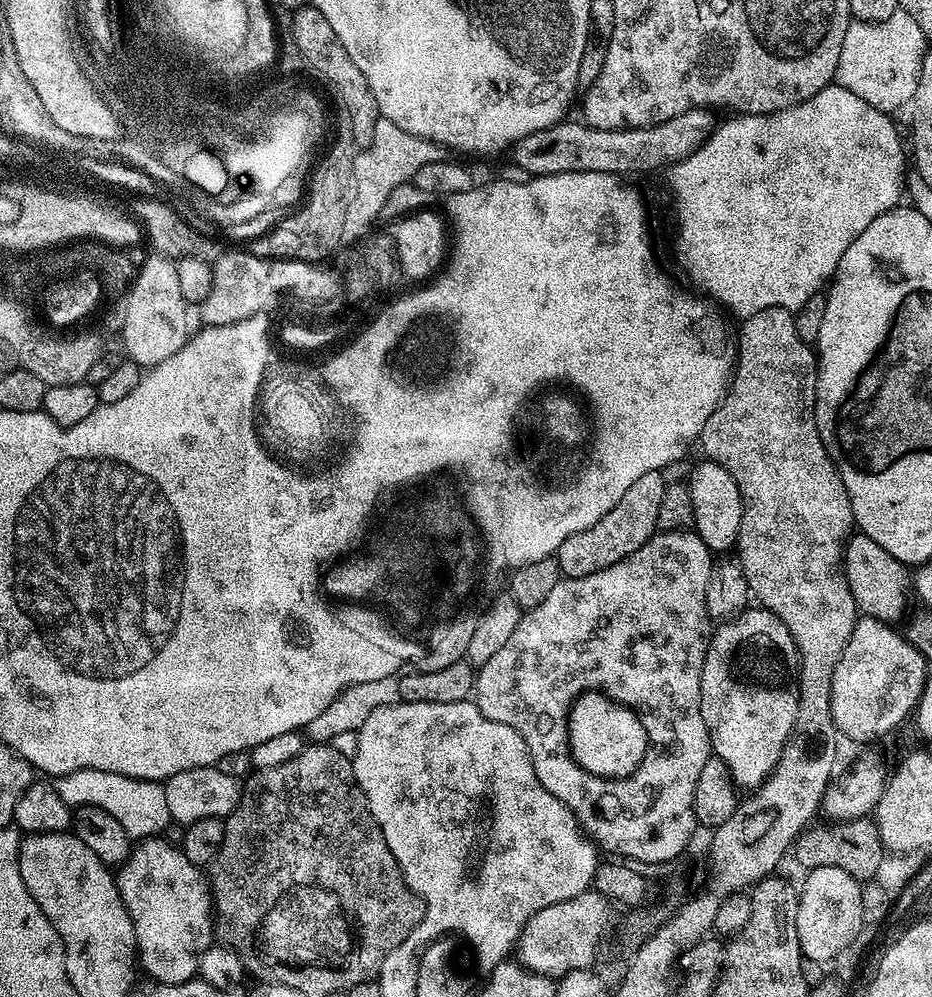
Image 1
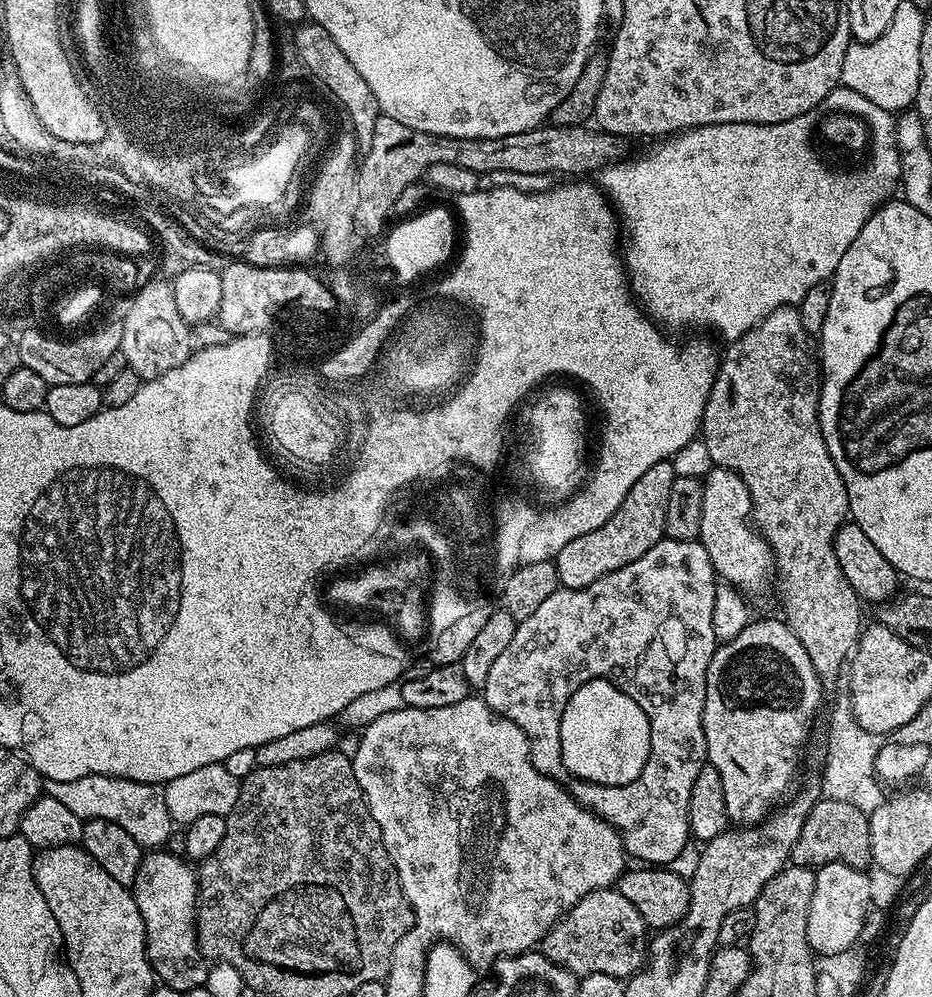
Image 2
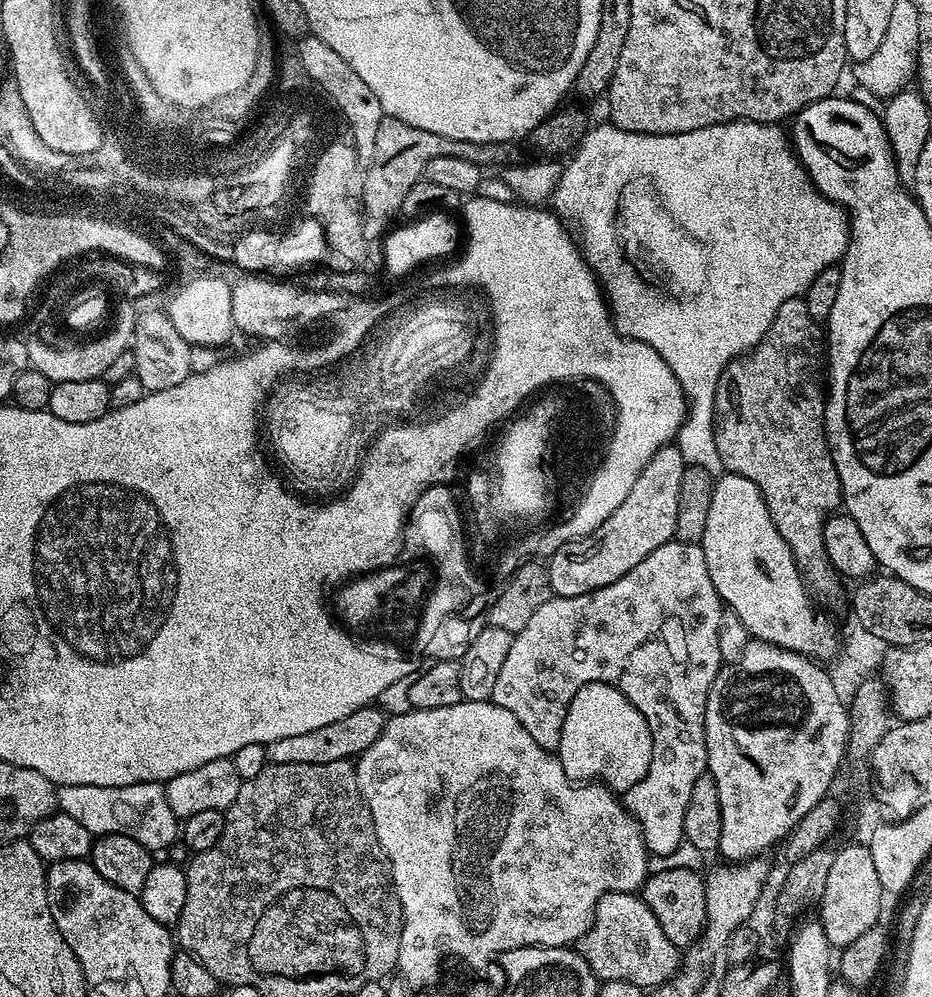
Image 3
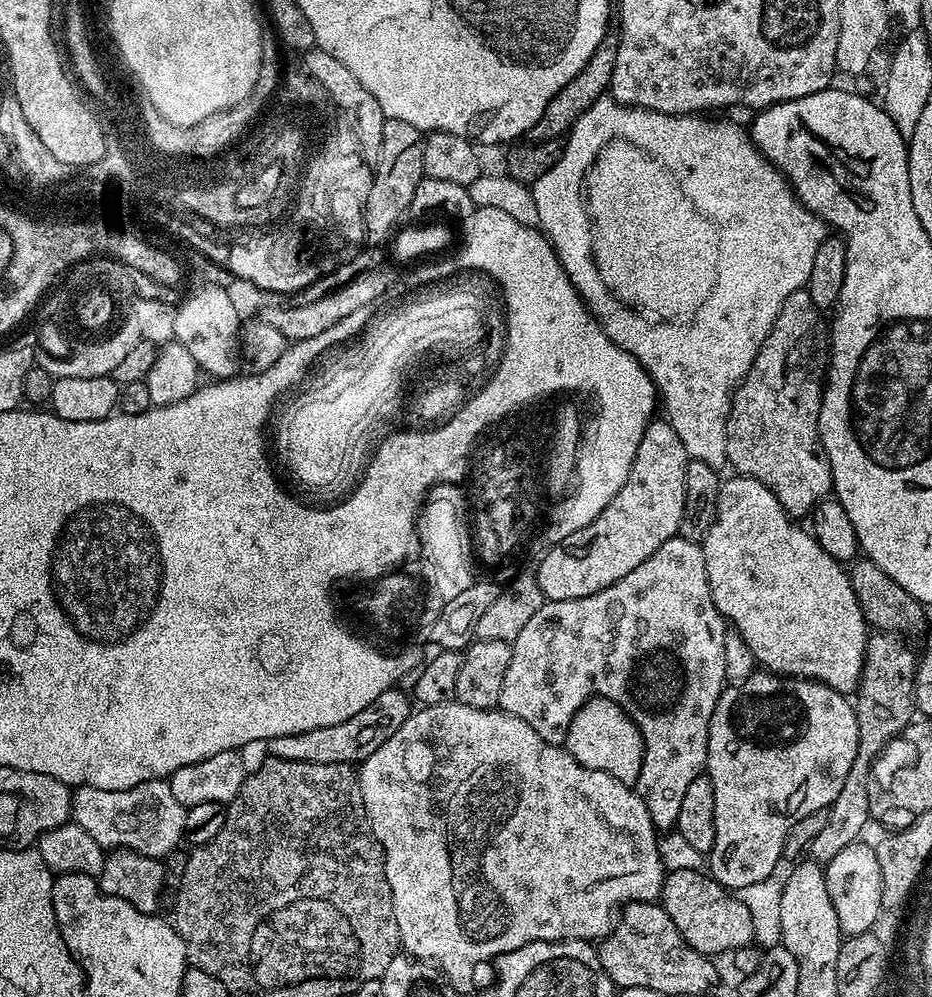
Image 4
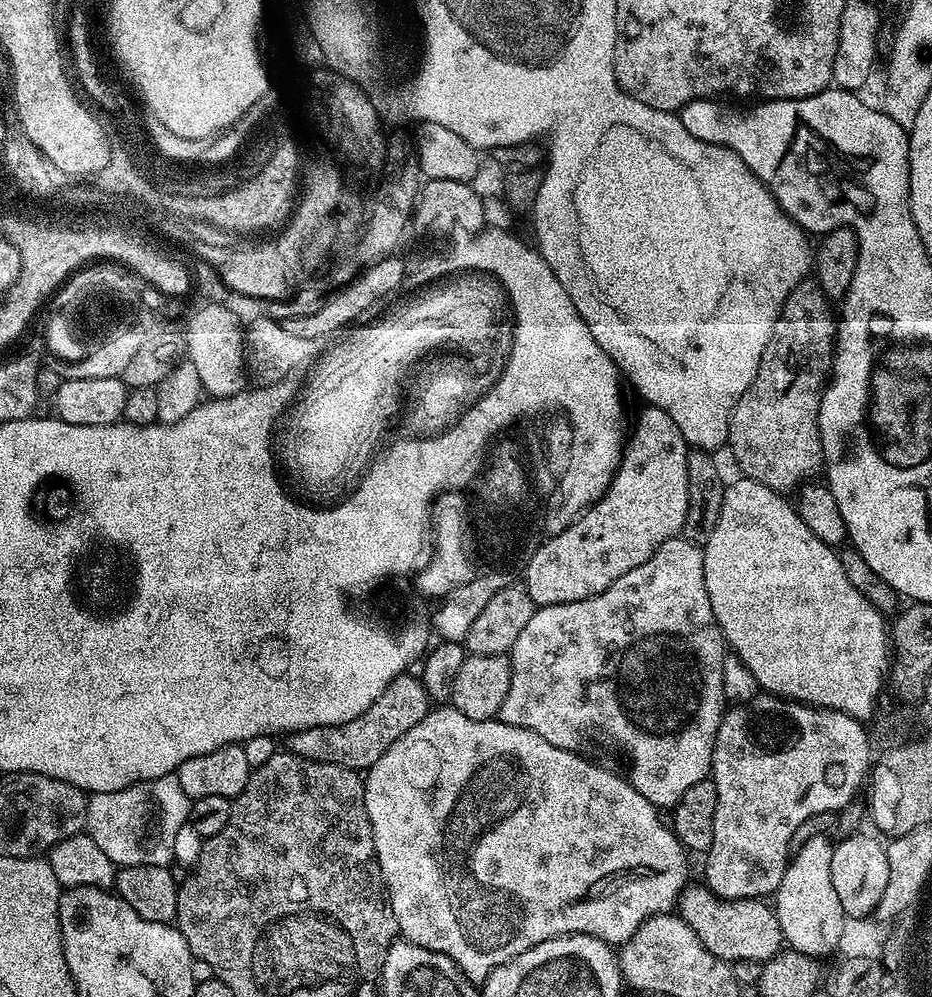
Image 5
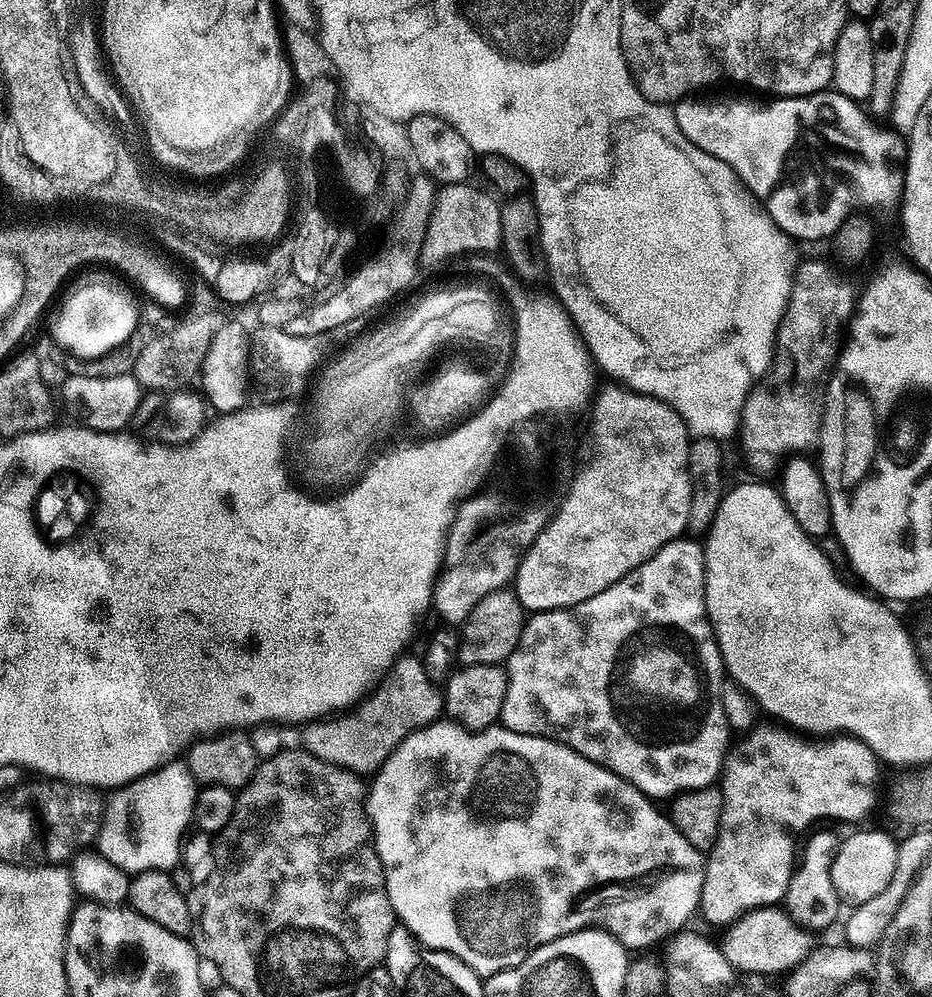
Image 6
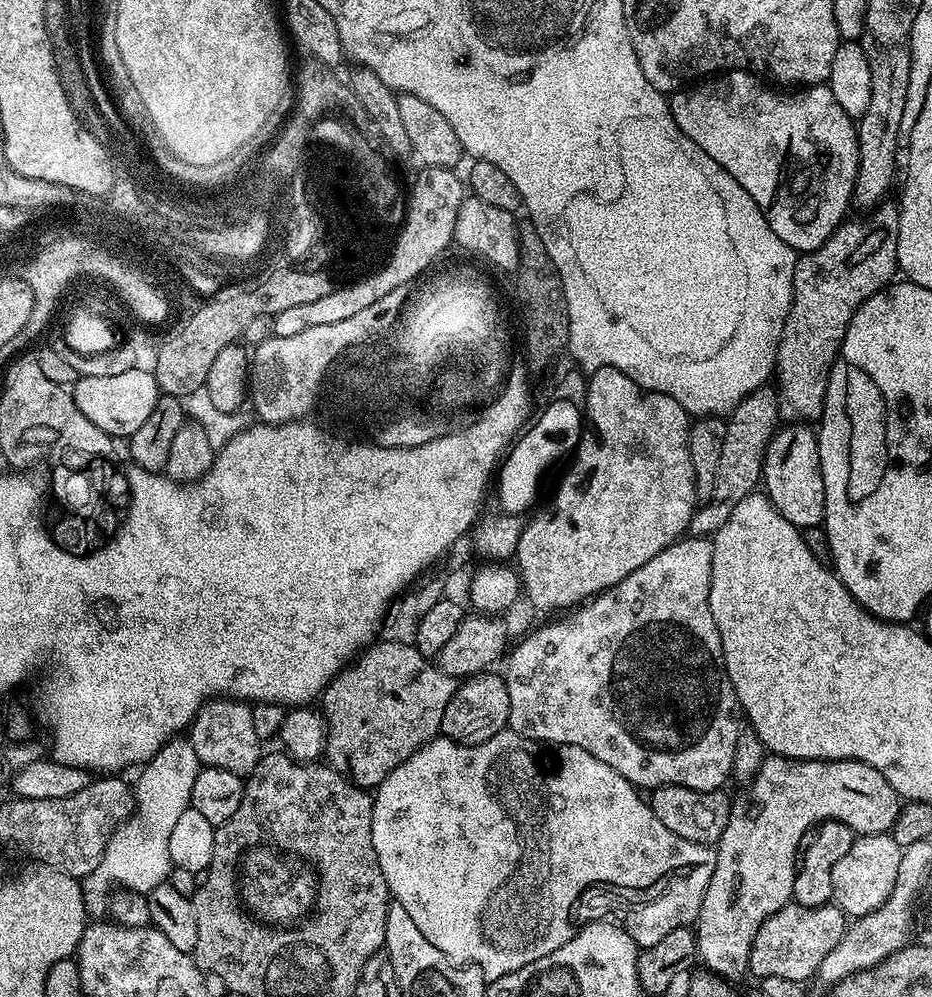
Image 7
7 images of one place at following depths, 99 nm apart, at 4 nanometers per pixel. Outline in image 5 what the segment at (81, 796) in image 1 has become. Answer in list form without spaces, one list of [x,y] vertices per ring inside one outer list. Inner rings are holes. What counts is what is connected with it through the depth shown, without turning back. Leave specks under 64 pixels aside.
[[[175,775],[143,780],[137,784],[126,786],[113,792],[94,792],[88,796],[88,827],[86,832],[92,836],[99,849],[110,858],[116,866],[129,864],[163,864],[173,863],[176,852],[176,835],[179,834],[190,820],[190,801],[182,790]]]

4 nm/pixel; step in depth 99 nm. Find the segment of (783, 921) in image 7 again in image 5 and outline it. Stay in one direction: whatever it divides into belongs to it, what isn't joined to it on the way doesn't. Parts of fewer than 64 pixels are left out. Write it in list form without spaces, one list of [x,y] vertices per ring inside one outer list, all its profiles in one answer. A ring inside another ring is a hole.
[[[689,883],[680,894],[678,914],[698,934],[702,946],[720,960],[756,960],[767,962],[781,951],[784,935],[775,911],[763,899],[721,900],[703,883]]]

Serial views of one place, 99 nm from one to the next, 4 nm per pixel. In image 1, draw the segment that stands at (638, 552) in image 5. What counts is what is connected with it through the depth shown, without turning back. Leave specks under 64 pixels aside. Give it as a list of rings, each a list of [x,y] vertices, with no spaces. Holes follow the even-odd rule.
[[[663,472],[642,474],[626,494],[610,510],[590,526],[590,530],[578,530],[578,534],[570,534],[562,546],[558,546],[555,558],[560,567],[561,577],[586,578],[586,574],[598,574],[598,570],[606,570],[606,566],[614,566],[614,562],[622,562],[622,558],[630,558],[638,546],[655,536],[658,529],[658,510],[662,507],[662,494],[665,490]]]

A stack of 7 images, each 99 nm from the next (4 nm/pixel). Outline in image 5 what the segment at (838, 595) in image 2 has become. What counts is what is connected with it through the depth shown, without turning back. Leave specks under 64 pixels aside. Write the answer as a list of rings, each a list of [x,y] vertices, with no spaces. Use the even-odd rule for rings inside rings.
[[[805,278],[800,284],[794,286],[790,290],[789,296],[785,300],[785,304],[781,308],[781,314],[777,318],[777,324],[774,326],[773,336],[766,346],[765,353],[762,354],[761,364],[758,366],[757,376],[750,382],[749,388],[744,394],[736,397],[736,405],[732,407],[732,417],[728,423],[728,442],[727,447],[732,448],[732,456],[736,459],[736,464],[741,468],[743,475],[749,480],[757,480],[766,486],[770,486],[774,491],[784,494],[789,490],[795,489],[798,485],[809,479],[811,472],[821,471],[824,463],[824,451],[822,450],[822,442],[820,441],[820,398],[824,395],[826,381],[829,379],[832,370],[832,361],[834,359],[834,345],[836,343],[837,321],[834,319],[834,308],[827,296],[824,295],[820,285],[815,279]]]

